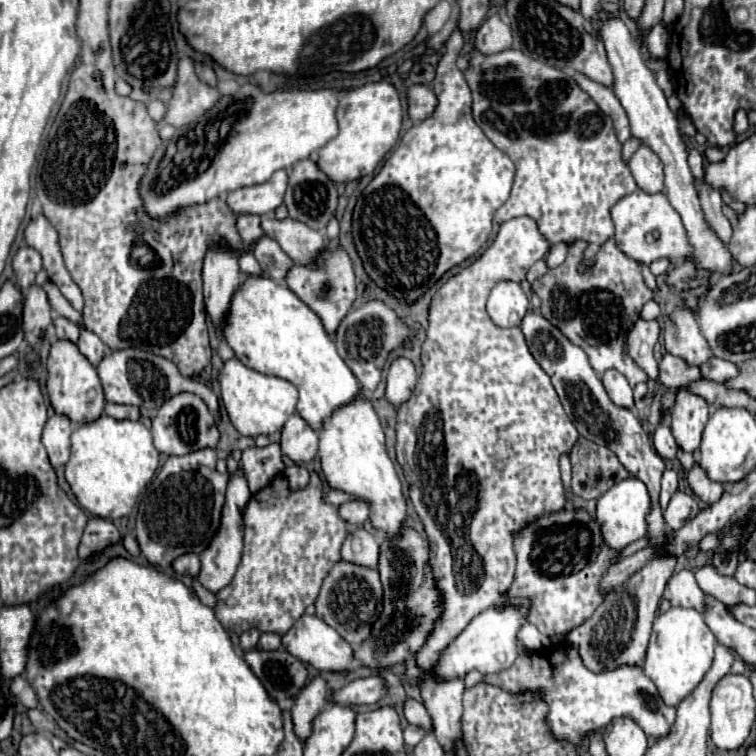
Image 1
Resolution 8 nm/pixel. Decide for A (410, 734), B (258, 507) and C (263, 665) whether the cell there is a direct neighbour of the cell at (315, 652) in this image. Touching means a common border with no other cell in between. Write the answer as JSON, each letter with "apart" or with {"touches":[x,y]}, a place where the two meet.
{"A":"apart","B":{"touches":[292,624]},"C":{"touches":[292,655]}}

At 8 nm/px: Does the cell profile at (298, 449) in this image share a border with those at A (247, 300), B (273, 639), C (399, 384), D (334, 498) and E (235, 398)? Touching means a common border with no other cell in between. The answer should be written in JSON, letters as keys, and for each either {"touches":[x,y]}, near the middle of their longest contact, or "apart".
{"A":{"touches":[306,422]},"B":"apart","C":"apart","D":"apart","E":{"touches":[286,420]}}

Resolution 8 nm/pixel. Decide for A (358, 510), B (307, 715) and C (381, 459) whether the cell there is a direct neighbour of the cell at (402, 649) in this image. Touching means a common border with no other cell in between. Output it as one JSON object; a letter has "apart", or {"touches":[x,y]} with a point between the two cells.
{"A":"apart","B":"apart","C":{"touches":[395,537]}}

